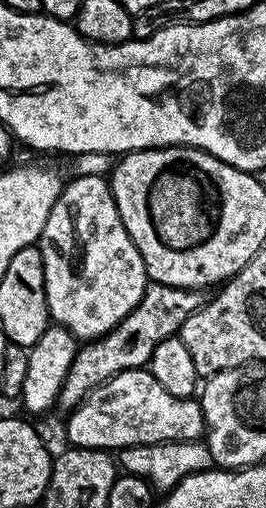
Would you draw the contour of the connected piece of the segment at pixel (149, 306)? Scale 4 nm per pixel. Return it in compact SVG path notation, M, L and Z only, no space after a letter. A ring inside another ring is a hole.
M149 282L144 290L142 301L126 316L108 335L101 339L85 342L76 352L76 360L70 365L70 373L66 373L66 381L60 387L58 403L65 409L77 407L92 390L112 379L120 371L135 371L147 368L154 348L161 341L173 338L197 309L204 306L206 299L199 290L190 287L171 287L161 283Z

